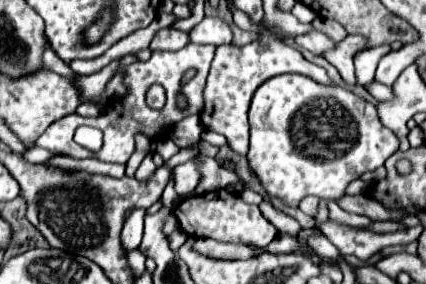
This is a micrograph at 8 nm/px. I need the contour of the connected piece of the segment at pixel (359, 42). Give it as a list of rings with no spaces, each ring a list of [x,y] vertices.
[[[346,35],[330,51],[322,53],[322,57],[338,69],[340,77],[348,85],[354,85],[356,83],[356,77],[354,77],[354,55],[356,55],[356,51],[360,51],[364,47],[366,45],[364,45],[364,39],[360,35]]]

